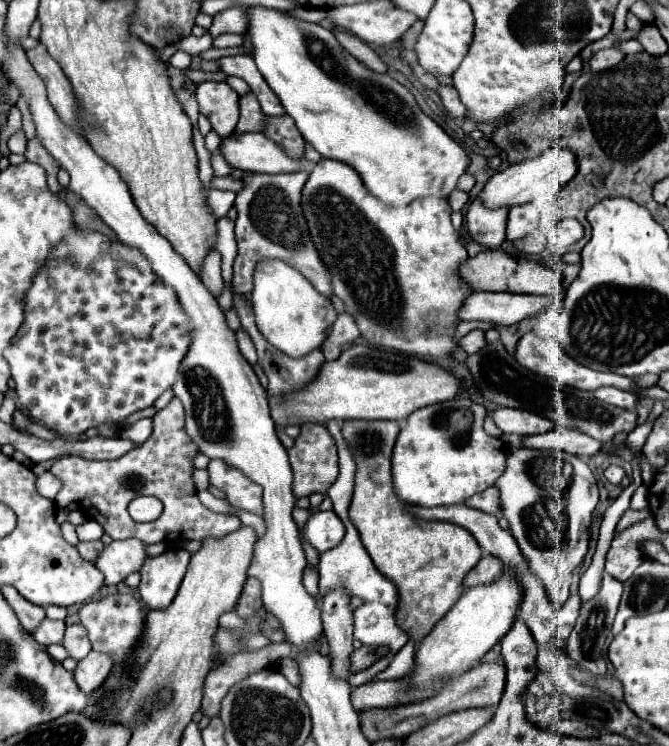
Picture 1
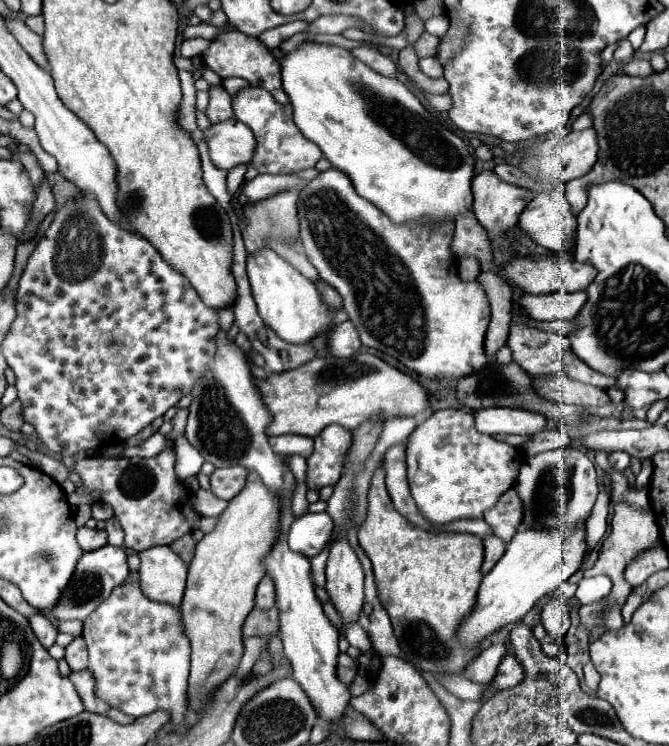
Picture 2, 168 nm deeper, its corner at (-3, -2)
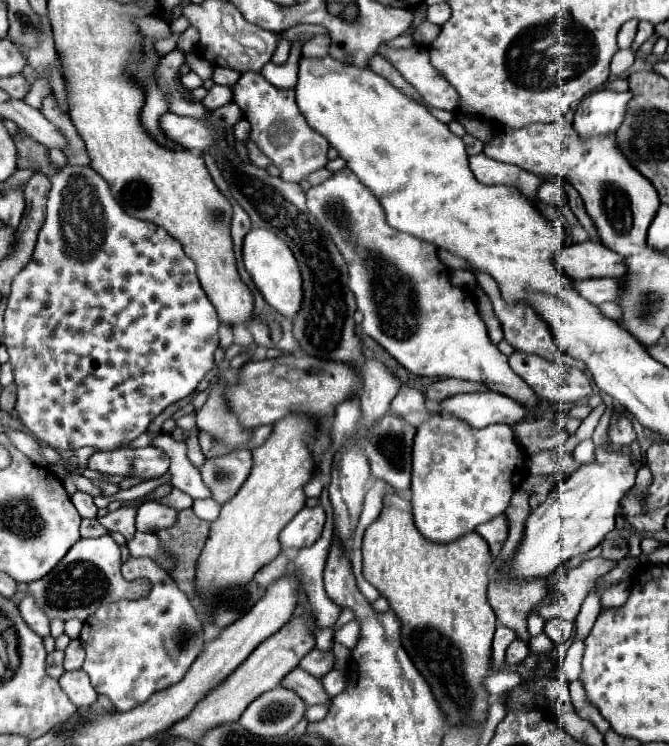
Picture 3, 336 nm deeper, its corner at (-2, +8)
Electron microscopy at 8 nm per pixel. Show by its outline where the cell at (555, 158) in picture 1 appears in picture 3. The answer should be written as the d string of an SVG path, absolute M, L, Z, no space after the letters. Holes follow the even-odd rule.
M596 90L588 94L574 114L574 128L580 136L598 136L618 130L626 114L626 106L632 98L632 92L614 92L614 90Z

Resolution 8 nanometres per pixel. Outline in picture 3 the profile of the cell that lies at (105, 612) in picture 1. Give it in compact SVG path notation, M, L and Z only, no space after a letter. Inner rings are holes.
M130 556L122 564L122 576L126 580L148 578L152 582L150 594L140 600L118 600L100 606L84 622L80 642L86 650L82 670L88 674L94 690L108 696L118 712L128 712L154 692L184 678L202 652L206 632L190 598L178 590L176 582L154 560Z

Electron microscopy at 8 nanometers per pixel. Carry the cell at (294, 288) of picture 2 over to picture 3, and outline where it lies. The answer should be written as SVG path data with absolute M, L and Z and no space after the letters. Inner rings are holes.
M254 228L246 234L244 246L242 246L242 258L248 274L252 276L256 288L262 292L264 300L274 306L282 316L294 318L294 314L300 310L302 304L302 278L296 264L296 258L290 254L290 248L286 242L282 242L274 232Z

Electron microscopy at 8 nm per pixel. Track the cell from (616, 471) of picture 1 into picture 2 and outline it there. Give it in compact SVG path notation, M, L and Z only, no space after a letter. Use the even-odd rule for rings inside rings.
M611 452L609 454L609 466L617 472L625 472L629 466L629 454L627 452Z

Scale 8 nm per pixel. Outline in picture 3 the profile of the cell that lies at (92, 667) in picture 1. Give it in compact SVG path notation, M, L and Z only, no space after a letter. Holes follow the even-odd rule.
M74 670L74 672L64 672L60 676L60 686L68 694L68 698L78 706L78 708L88 708L96 702L96 692L88 680L88 674L84 670Z

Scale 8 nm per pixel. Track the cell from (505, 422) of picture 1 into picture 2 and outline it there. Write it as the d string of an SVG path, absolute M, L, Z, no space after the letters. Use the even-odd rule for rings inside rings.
M487 408L475 412L475 424L479 432L493 434L519 434L533 436L547 428L547 420L535 412L513 408Z

